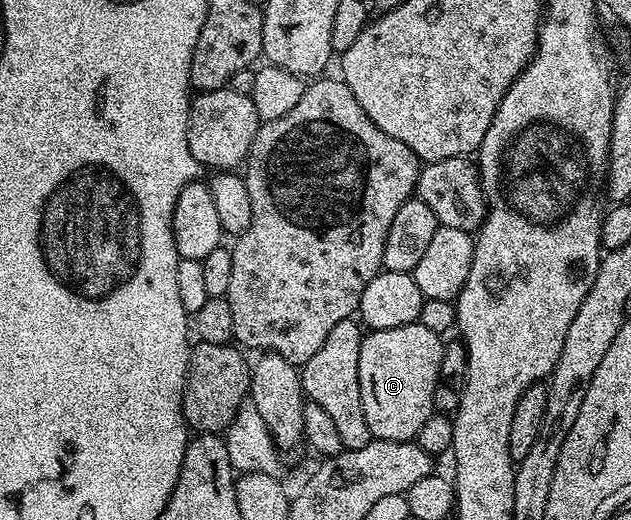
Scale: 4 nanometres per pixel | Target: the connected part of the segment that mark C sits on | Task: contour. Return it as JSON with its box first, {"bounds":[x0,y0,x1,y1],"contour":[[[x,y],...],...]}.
{"bounds":[359,324,443,441],"contour":[[[421,324],[391,327],[387,330],[366,332],[359,347],[359,391],[363,399],[363,415],[370,434],[379,441],[413,441],[419,427],[427,423],[435,410],[435,387],[439,379],[439,363],[443,348],[442,338],[435,331],[427,331]]]}

